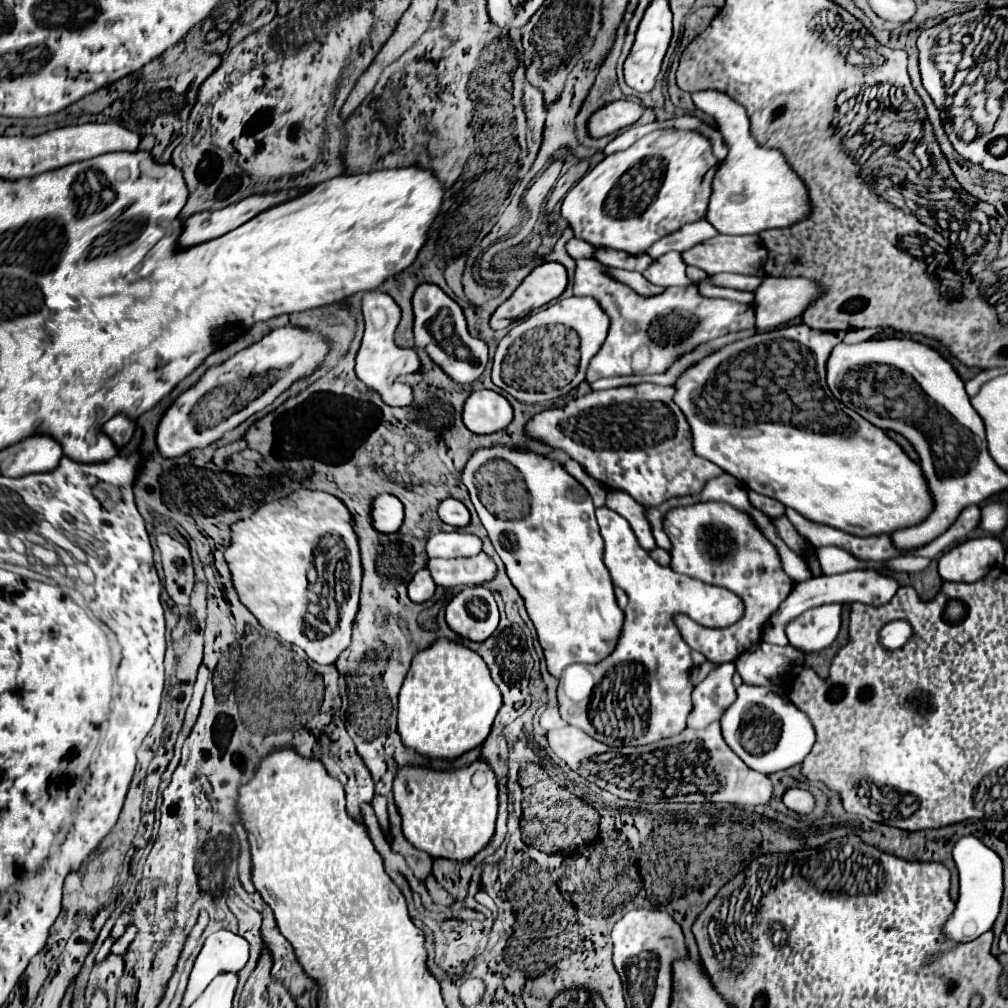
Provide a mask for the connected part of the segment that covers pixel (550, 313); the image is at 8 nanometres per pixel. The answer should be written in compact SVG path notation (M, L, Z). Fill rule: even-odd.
M571 296L547 306L545 316L547 324L567 324L569 328L575 328L575 332L589 332L589 346L581 346L583 380L585 380L587 364L591 356L597 352L597 348L603 344L603 336L607 336L609 328L607 314L601 312L599 304L593 298Z

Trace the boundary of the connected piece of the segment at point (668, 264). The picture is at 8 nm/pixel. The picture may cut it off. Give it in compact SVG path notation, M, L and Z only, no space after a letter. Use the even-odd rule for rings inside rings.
M667 252L661 258L657 258L645 272L643 276L657 286L683 286L683 284L691 284L691 280L687 280L685 276L685 266L683 258L679 252Z

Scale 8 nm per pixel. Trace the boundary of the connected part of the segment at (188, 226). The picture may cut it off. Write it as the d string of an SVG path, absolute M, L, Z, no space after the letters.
M283 190L277 194L257 194L241 200L239 204L231 204L227 208L221 208L217 212L201 212L193 214L191 218L185 220L185 230L179 238L179 246L191 246L191 244L201 244L211 238L219 238L227 234L229 230L245 224L257 212L267 210L275 204L281 204L287 198L295 198L297 194L303 194L305 190Z

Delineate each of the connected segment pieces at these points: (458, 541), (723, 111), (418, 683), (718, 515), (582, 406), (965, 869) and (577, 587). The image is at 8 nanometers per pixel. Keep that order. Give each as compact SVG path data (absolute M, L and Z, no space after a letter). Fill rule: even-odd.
M439 532L427 542L429 558L457 558L475 556L481 552L481 540L467 532Z
M699 90L693 94L699 110L711 114L731 146L731 154L721 162L713 180L713 194L709 199L707 220L721 233L753 235L769 228L789 228L813 210L809 190L801 176L789 166L781 150L761 148L749 132L749 118L745 108L719 90Z
M437 640L431 648L419 652L409 668L409 674L399 692L399 712L397 712L397 732L403 746L419 752L425 758L453 760L461 754L481 746L491 730L497 710L501 708L501 692L491 680L489 668L483 658L465 646L457 646L449 640Z
M703 502L673 508L665 516L665 532L673 544L671 568L675 572L707 584L729 588L745 602L745 616L729 628L705 628L685 616L675 618L683 640L693 650L699 650L713 662L733 662L741 652L759 644L767 616L771 616L771 612L775 612L789 596L795 586L793 580L783 572L775 546L767 542L749 516L743 516L743 512L731 508L729 504Z
M641 384L641 392L639 392L639 386L597 390L581 398L569 400L563 408L549 408L539 412L525 424L523 430L525 430L525 436L531 436L533 440L549 444L551 448L567 452L575 462L583 466L583 470L589 476L603 482L607 490L609 488L623 490L631 494L645 508L655 508L675 496L699 494L711 478L725 474L725 470L721 470L713 462L693 452L689 422L685 414L679 410L679 406L673 402L673 394L675 394L675 388L657 386L657 384Z
M963 836L953 850L953 858L959 868L961 890L959 890L957 908L953 916L947 920L943 930L955 942L963 942L963 940L973 940L975 936L993 928L1003 896L1003 864L1001 858L975 836Z
M503 446L481 448L471 456L463 470L465 486L467 472L477 472L487 460L507 460L519 468L527 492L531 492L531 512L523 520L499 520L487 514L479 500L473 500L473 504L507 568L511 584L525 600L549 674L559 678L563 668L573 662L597 664L605 660L617 646L625 614L617 606L613 584L603 564L603 538L589 492L559 462Z

